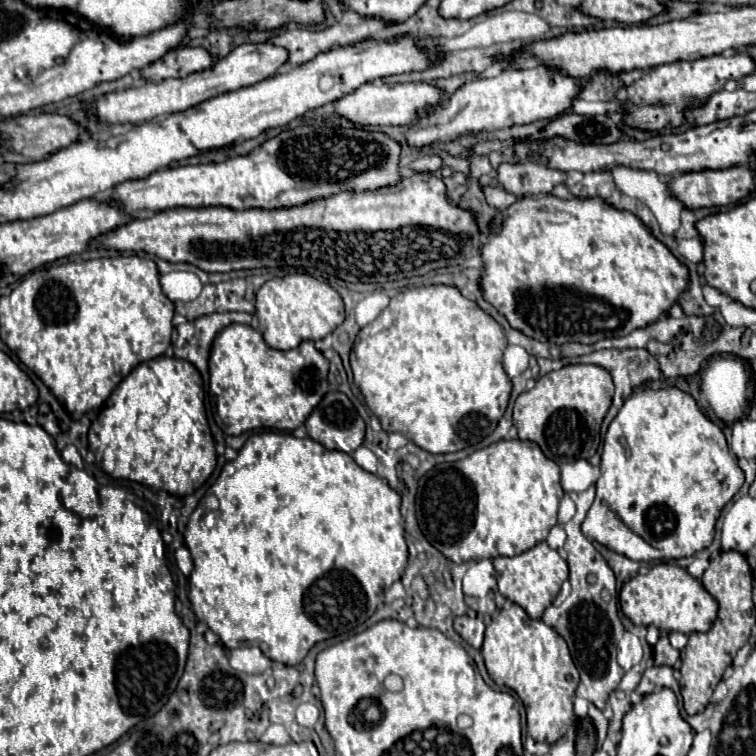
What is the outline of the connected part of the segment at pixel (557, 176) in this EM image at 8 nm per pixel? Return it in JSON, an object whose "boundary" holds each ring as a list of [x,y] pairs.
{"boundary":[[[502,162],[496,170],[500,186],[514,196],[542,196],[550,194],[556,184],[564,182],[564,172],[548,168],[542,162]]]}

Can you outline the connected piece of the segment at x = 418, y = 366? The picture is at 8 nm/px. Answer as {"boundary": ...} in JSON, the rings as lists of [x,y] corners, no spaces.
{"boundary":[[[442,284],[422,286],[422,288],[410,288],[410,290],[398,292],[390,300],[390,304],[380,312],[380,316],[358,332],[358,338],[356,338],[352,352],[350,352],[350,366],[352,366],[352,372],[354,372],[354,384],[360,388],[368,408],[380,420],[380,424],[386,432],[400,432],[404,436],[410,434],[408,440],[414,442],[416,446],[420,446],[422,450],[426,450],[430,454],[446,454],[446,452],[458,452],[466,446],[478,444],[480,440],[484,440],[488,434],[494,432],[498,420],[504,416],[504,410],[508,406],[508,398],[510,398],[510,392],[512,392],[512,382],[502,368],[502,354],[504,354],[502,350],[506,348],[506,344],[508,344],[508,340],[504,336],[502,326],[496,320],[492,320],[476,302],[464,298],[458,288],[442,286]]]}

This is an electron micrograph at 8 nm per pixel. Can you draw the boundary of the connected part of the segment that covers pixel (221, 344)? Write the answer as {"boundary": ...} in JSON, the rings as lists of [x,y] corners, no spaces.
{"boundary":[[[230,324],[218,332],[210,350],[210,394],[214,396],[216,414],[220,428],[226,434],[238,436],[248,430],[258,428],[276,428],[276,430],[296,430],[308,418],[308,412],[322,400],[328,392],[328,360],[314,348],[314,344],[302,342],[292,350],[274,350],[270,348],[262,334],[246,324]]]}

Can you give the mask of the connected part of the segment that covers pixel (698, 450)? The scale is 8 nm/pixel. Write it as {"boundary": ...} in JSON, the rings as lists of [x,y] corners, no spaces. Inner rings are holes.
{"boundary":[[[674,386],[662,390],[644,388],[632,392],[626,398],[624,406],[608,426],[600,470],[602,474],[596,482],[596,500],[582,522],[582,532],[590,540],[612,548],[630,560],[646,562],[660,560],[660,552],[662,558],[678,560],[708,548],[714,540],[714,526],[722,508],[744,484],[744,472],[730,456],[724,432],[708,420],[708,416],[698,408],[690,394]]]}

